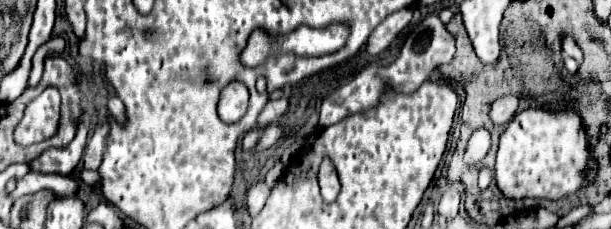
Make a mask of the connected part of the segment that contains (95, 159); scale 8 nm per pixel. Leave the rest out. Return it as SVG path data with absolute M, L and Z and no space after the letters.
M110 124L99 125L94 132L94 136L88 141L83 152L84 168L97 170L102 162L102 152L106 146L106 138L110 134Z

